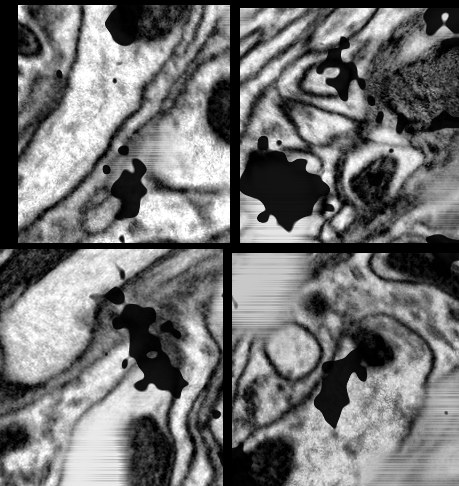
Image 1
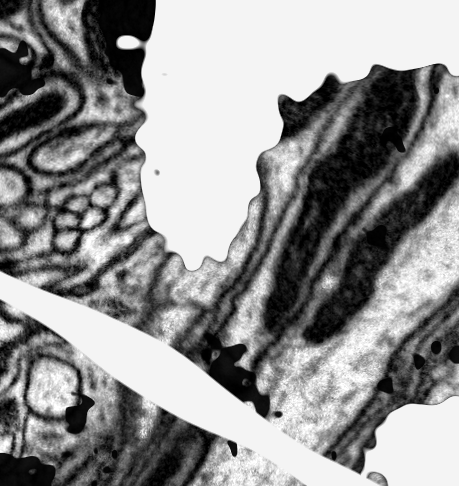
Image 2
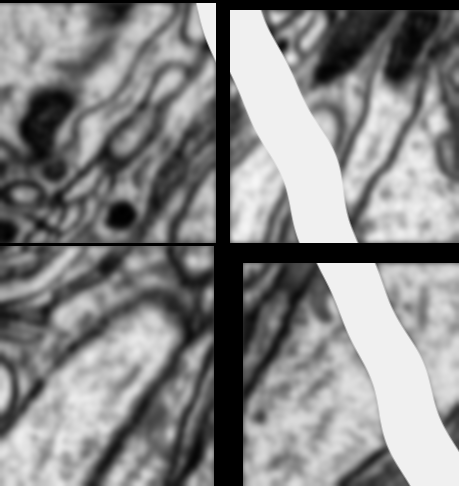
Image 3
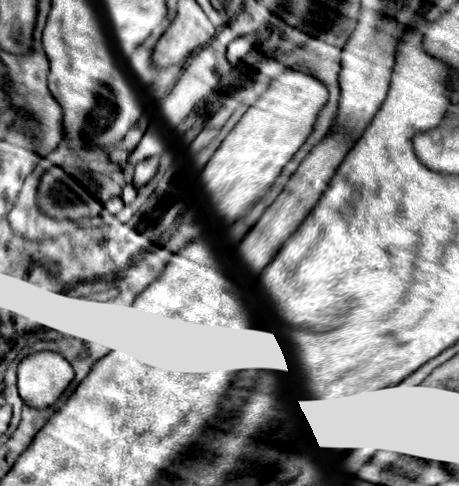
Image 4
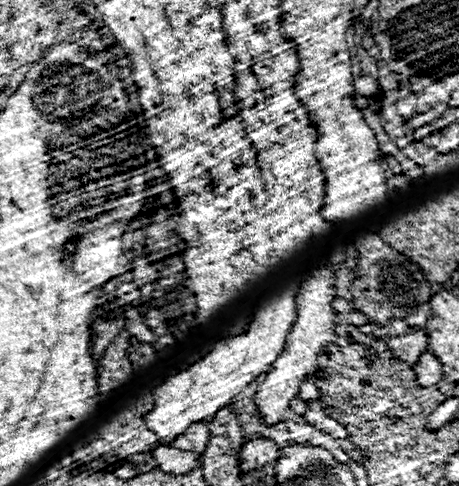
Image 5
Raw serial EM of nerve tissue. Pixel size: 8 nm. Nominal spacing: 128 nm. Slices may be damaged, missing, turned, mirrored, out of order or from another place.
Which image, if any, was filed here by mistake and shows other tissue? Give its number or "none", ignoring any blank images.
5

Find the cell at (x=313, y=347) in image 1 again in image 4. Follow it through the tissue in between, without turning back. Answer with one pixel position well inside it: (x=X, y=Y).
(x=43, y=377)

